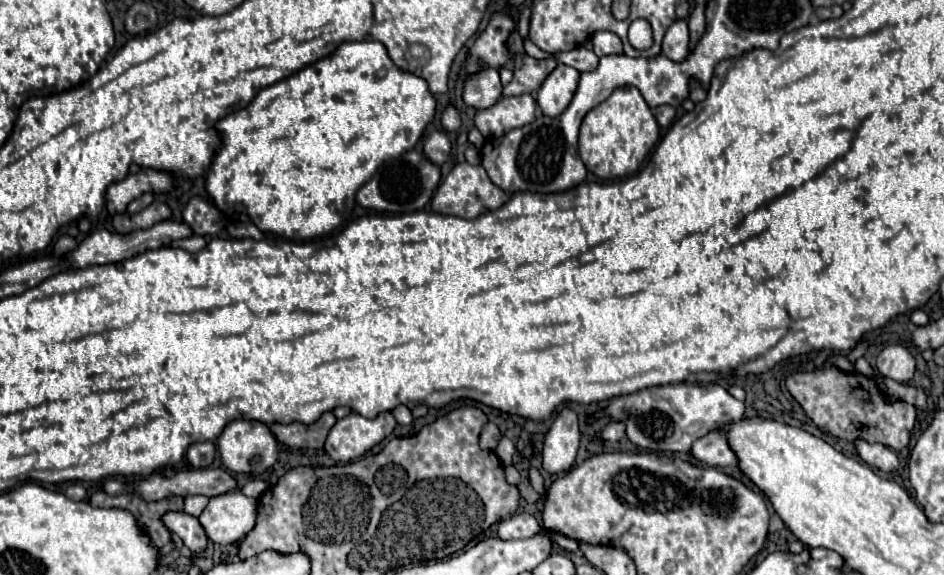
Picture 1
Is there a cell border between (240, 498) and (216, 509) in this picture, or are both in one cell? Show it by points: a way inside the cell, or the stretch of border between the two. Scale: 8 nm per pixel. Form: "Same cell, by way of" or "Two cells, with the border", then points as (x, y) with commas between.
Same cell, by way of (217, 505)

